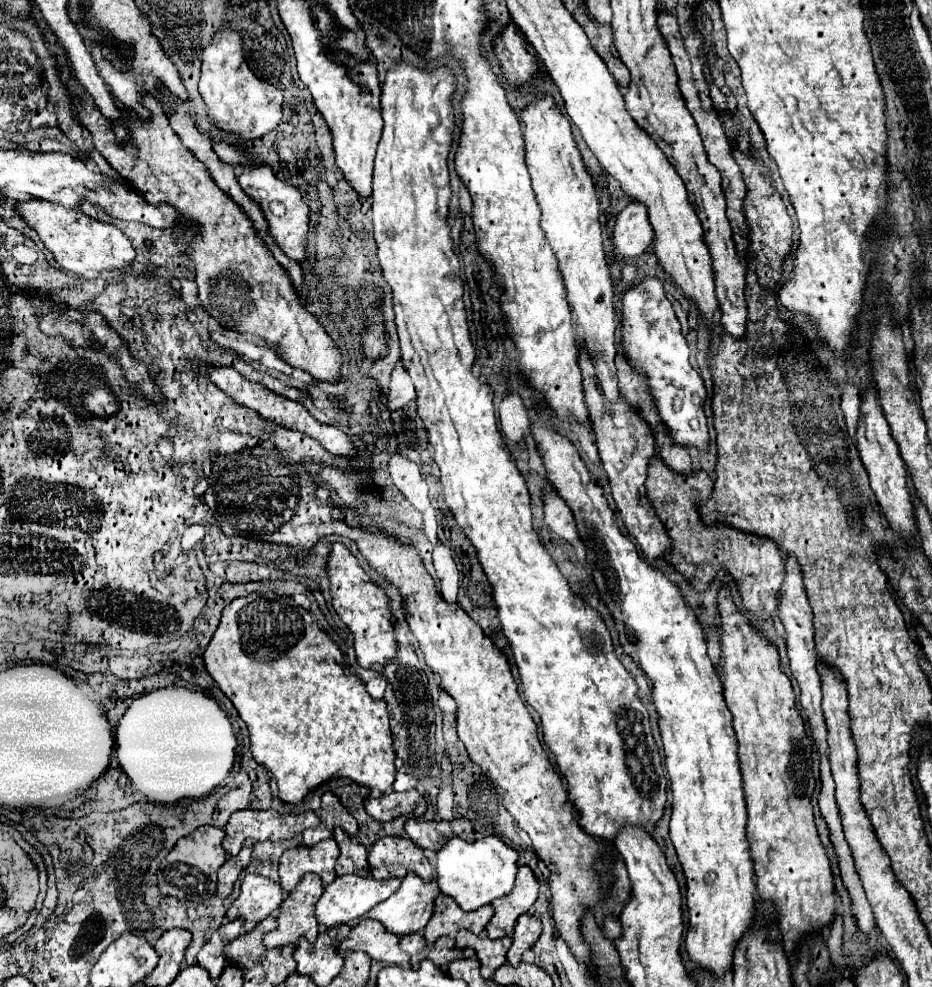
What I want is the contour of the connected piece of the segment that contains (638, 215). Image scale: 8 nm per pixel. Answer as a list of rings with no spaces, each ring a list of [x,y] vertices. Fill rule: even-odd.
[[[630,203],[614,217],[612,243],[618,255],[624,259],[632,259],[644,253],[644,249],[652,243],[652,227],[648,223],[648,213],[644,205]]]

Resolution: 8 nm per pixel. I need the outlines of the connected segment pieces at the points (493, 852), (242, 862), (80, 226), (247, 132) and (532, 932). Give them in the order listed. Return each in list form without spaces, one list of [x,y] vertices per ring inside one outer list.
[[[452,837],[438,851],[438,885],[444,895],[450,895],[464,911],[476,911],[482,905],[490,905],[494,899],[508,895],[514,889],[514,877],[518,871],[518,853],[502,843],[498,837],[482,837],[478,841],[464,841]]]
[[[246,841],[240,849],[240,853],[236,857],[230,857],[220,873],[218,873],[218,883],[216,883],[216,895],[218,897],[228,897],[232,893],[232,887],[234,887],[234,881],[238,879],[240,871],[246,869],[246,865],[250,863],[250,855],[252,855],[252,843]]]
[[[38,199],[32,203],[22,203],[18,211],[26,219],[26,223],[32,229],[36,229],[42,243],[54,255],[58,265],[68,273],[92,275],[100,271],[126,269],[136,255],[132,243],[116,225],[88,219],[82,213],[76,213],[76,209],[64,209],[62,205],[54,205]]]
[[[232,25],[218,31],[202,53],[200,95],[214,125],[226,131],[242,133],[246,139],[270,133],[276,129],[282,117],[282,93],[252,73],[244,57],[244,41]]]
[[[524,913],[520,919],[518,919],[518,925],[514,929],[514,937],[512,937],[512,947],[508,949],[508,963],[510,965],[518,965],[520,963],[520,957],[526,949],[530,949],[536,939],[540,937],[542,933],[542,923],[536,915],[532,913]]]

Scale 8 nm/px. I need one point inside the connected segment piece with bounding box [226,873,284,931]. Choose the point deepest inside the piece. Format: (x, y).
(259, 897)

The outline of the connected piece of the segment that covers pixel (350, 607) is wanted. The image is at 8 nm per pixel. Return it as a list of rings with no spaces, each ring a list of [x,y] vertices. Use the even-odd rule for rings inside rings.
[[[332,543],[332,549],[326,557],[326,573],[330,581],[332,607],[354,635],[354,651],[358,663],[362,667],[386,665],[396,655],[396,639],[392,629],[394,617],[388,609],[386,593],[372,583],[372,579],[358,565],[356,557],[342,543]]]

